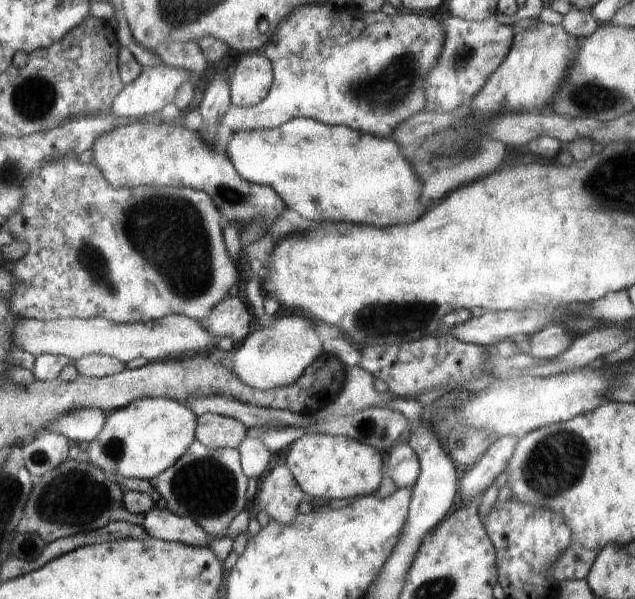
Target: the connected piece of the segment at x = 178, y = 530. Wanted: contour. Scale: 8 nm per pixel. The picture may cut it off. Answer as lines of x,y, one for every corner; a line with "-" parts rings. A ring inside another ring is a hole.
152,508
144,514
142,527
154,539
180,542
189,546
209,545
213,535
192,518
173,514
169,509

